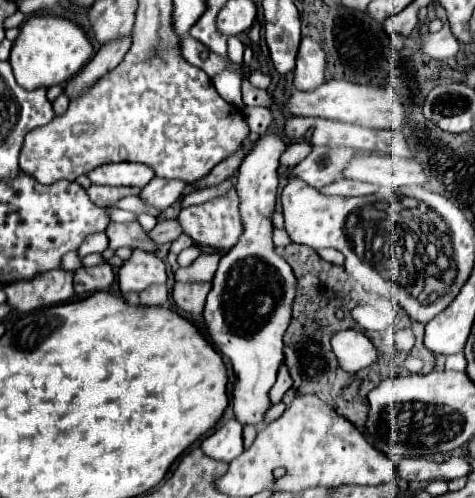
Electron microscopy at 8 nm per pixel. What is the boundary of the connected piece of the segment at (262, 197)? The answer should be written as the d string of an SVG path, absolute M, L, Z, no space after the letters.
M280 132L264 134L238 168L236 192L240 198L240 216L244 232L240 240L222 256L220 268L212 280L212 290L204 306L206 330L218 352L230 358L236 372L232 406L236 420L246 426L264 422L270 410L268 392L276 382L276 372L284 360L284 332L292 318L292 300L296 278L290 264L274 252L272 214L278 194L278 158L286 150Z

